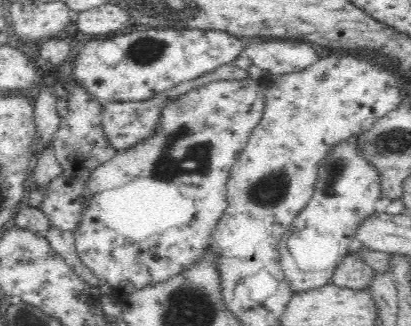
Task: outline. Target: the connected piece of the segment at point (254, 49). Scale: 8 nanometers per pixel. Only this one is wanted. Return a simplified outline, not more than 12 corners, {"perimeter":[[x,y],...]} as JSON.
{"perimeter":[[257,41],[243,55],[270,76],[307,69],[319,49],[307,43]]}

